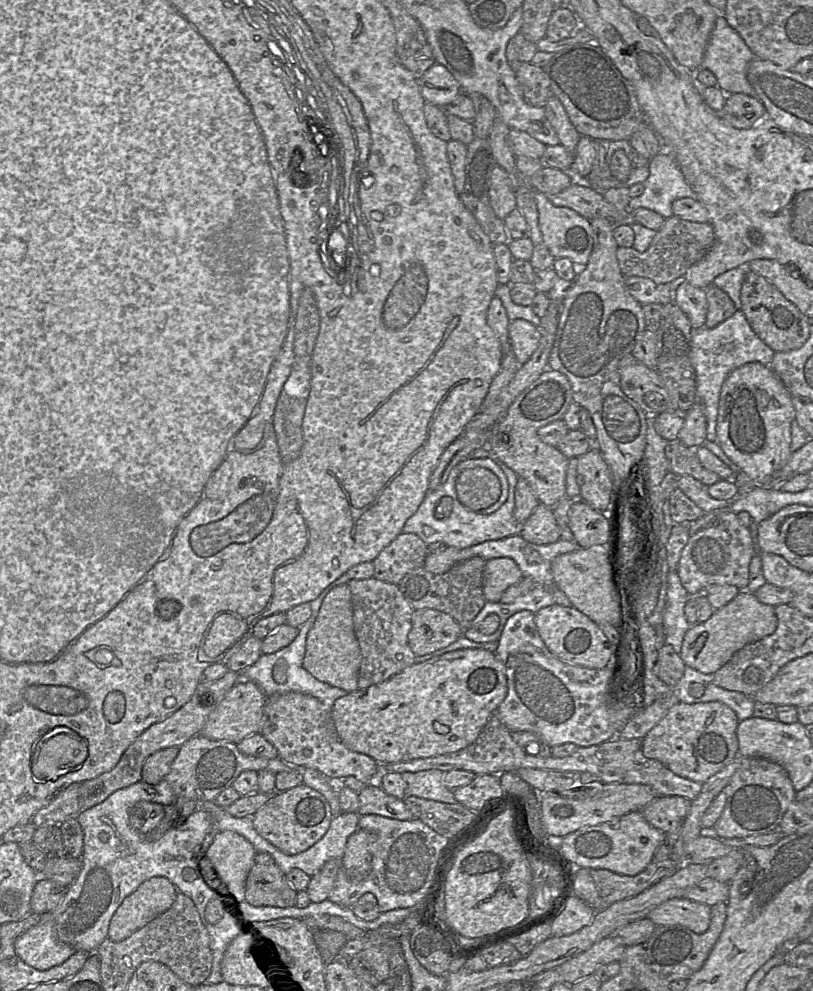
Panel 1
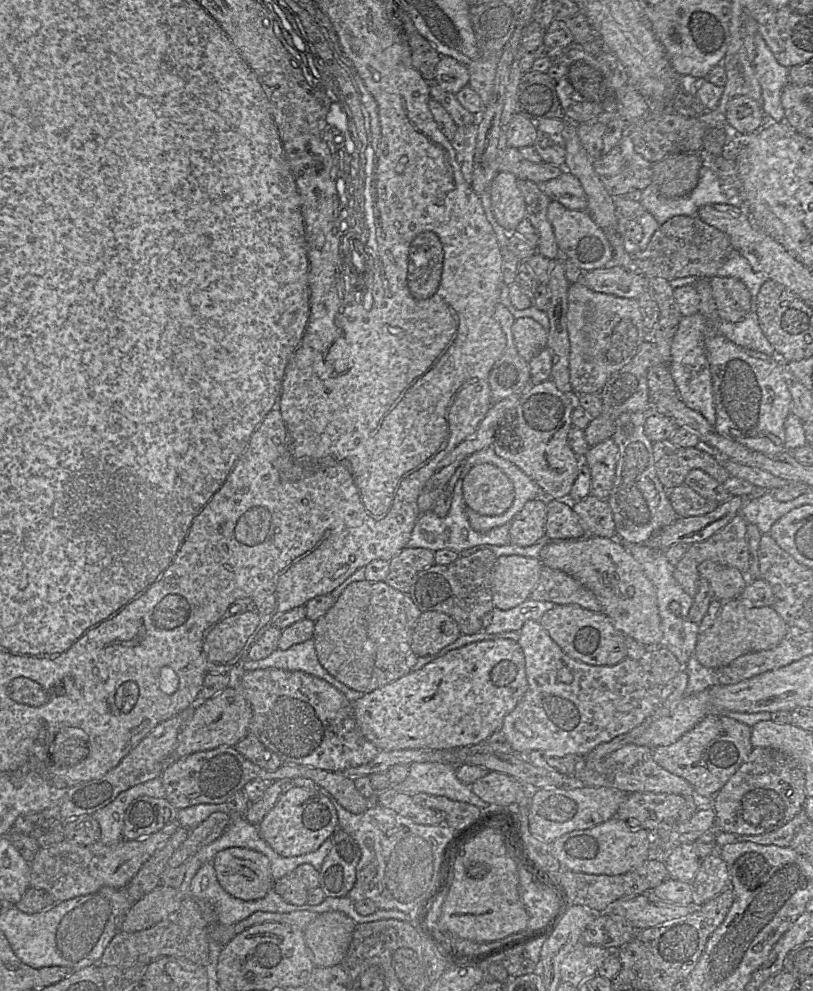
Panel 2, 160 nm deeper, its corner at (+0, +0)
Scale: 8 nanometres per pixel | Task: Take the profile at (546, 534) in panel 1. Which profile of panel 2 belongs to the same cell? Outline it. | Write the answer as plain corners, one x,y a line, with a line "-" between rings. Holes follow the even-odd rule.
547,499
545,536
549,539
580,539
587,535
571,503

